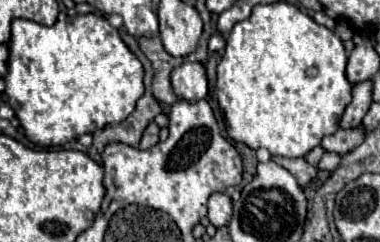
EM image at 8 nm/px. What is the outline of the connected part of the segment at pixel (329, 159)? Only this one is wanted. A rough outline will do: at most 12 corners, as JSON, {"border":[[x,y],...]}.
{"border":[[324,153],[318,171],[334,171],[340,155]]}

